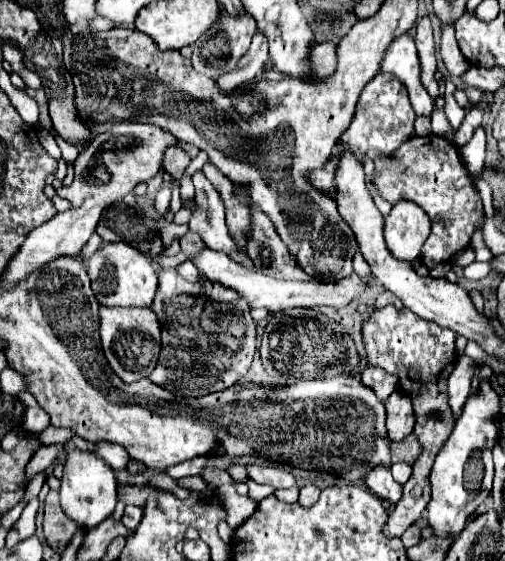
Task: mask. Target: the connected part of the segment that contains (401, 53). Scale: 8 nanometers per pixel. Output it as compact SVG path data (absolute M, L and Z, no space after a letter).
M412 35L398 37L386 51L382 71L396 75L408 89L410 97L426 97L426 89L420 83L420 61Z

